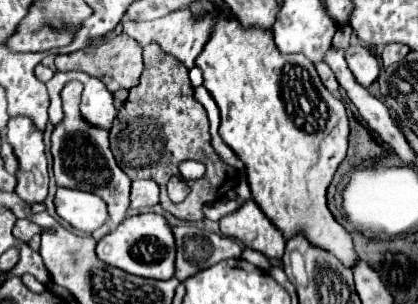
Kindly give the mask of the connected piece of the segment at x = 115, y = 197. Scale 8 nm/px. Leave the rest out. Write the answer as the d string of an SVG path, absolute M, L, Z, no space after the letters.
M74 84L62 90L64 124L58 124L52 134L52 156L54 156L54 178L58 186L88 190L98 194L106 204L112 224L118 226L130 208L130 178L120 170L110 152L109 131L88 126L80 116L80 98L74 94Z

